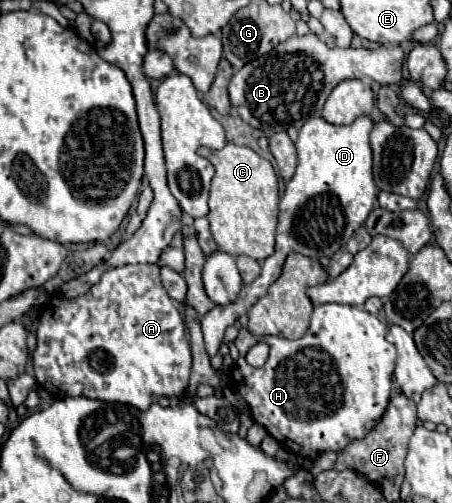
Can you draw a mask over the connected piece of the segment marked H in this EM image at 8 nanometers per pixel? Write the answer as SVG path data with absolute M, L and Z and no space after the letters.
M318 304L312 312L310 328L300 340L262 336L262 340L270 346L270 356L264 366L254 368L244 360L244 356L256 342L260 342L260 338L252 336L246 328L240 328L238 338L234 340L236 348L240 350L240 358L230 372L232 386L250 404L250 416L254 422L264 426L282 448L292 450L300 458L316 458L320 452L340 452L352 440L364 438L376 426L388 406L392 372L396 366L396 348L386 340L386 334L388 326L364 308Z

